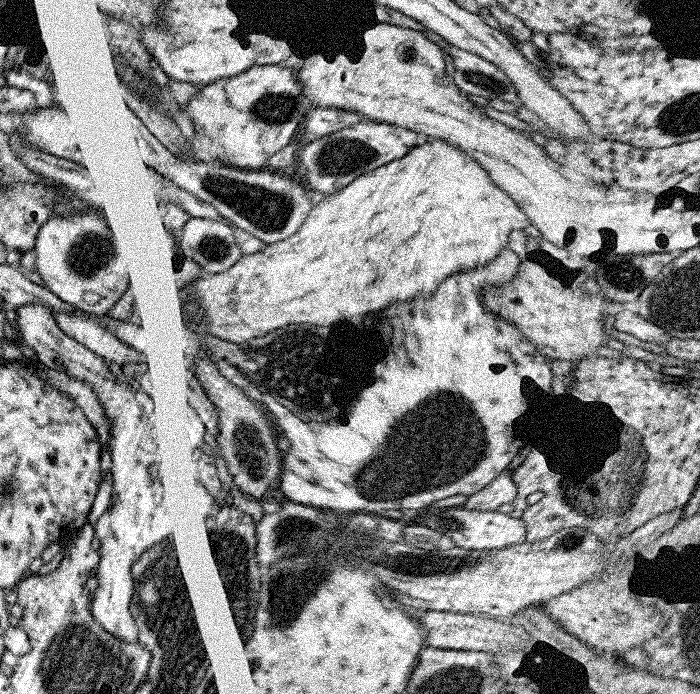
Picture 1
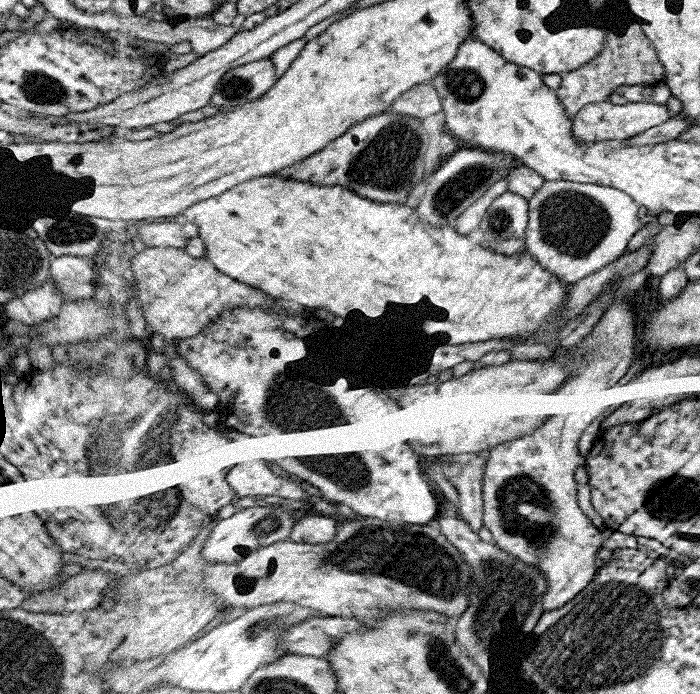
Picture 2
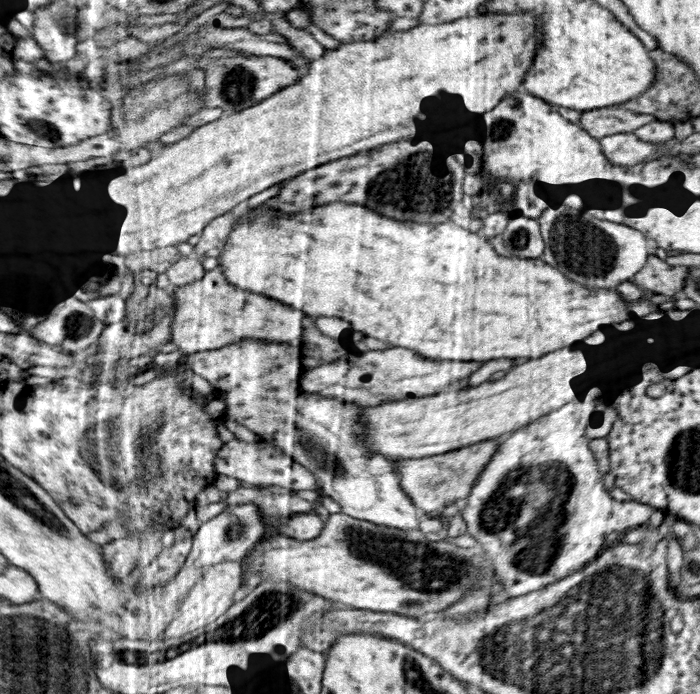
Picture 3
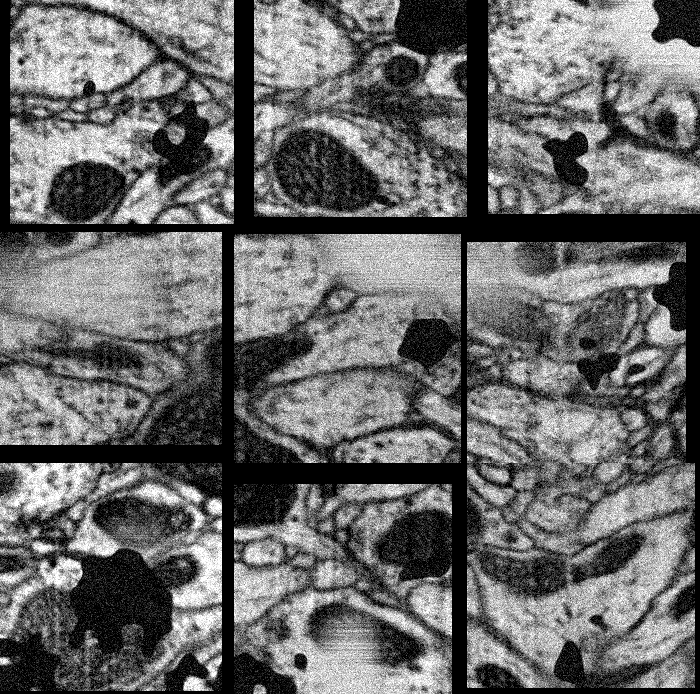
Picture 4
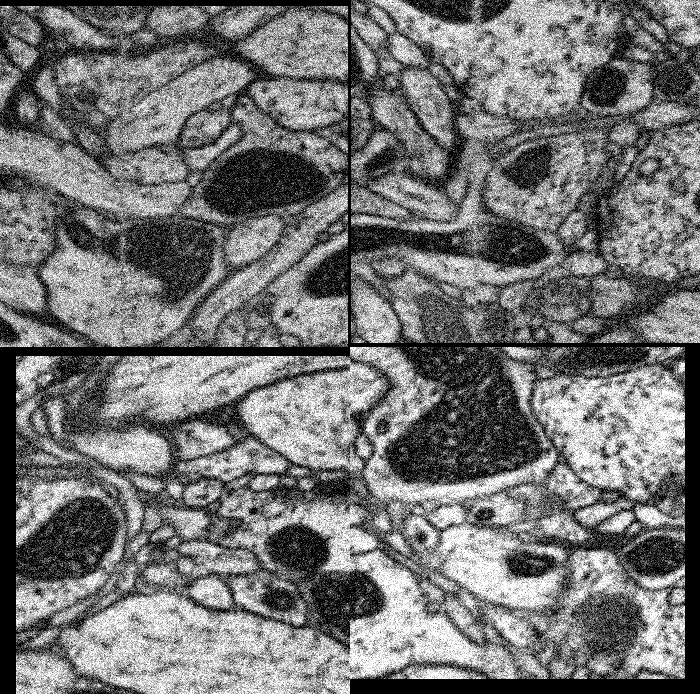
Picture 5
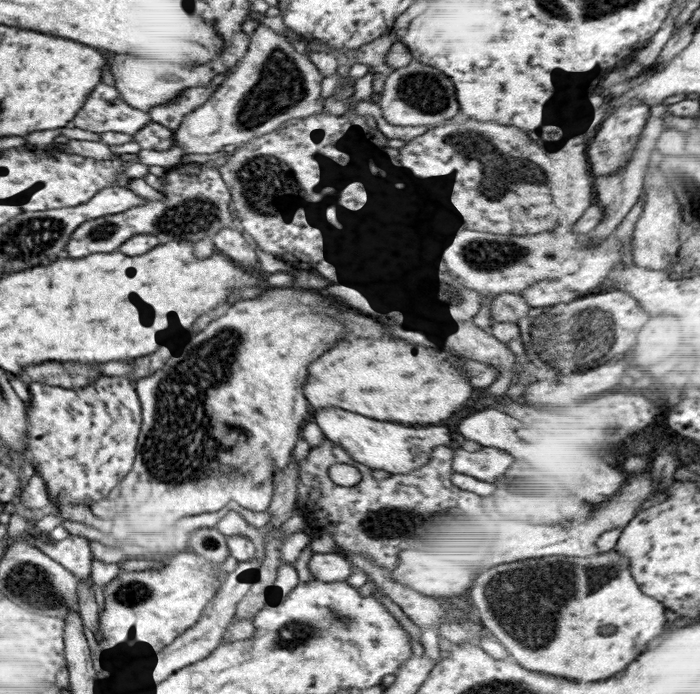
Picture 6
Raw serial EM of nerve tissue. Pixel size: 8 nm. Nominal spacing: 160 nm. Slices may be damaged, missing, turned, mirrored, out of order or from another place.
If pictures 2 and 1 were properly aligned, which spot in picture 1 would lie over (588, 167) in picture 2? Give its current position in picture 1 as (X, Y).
(75, 188)

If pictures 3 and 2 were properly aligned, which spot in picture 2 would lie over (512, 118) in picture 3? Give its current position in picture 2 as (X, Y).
(489, 73)

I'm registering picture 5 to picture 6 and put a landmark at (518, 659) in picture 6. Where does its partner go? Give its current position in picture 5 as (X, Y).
(188, 330)

